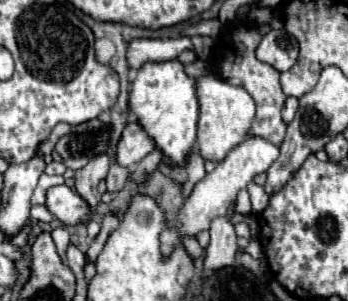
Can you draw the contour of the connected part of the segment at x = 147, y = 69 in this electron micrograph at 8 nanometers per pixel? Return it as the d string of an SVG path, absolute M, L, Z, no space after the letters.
M177 60L169 62L147 62L139 68L137 78L129 92L129 112L135 114L139 126L155 140L155 148L163 152L163 158L171 160L173 166L181 168L187 162L189 152L195 146L199 104L195 92L195 80L183 72L183 64Z

